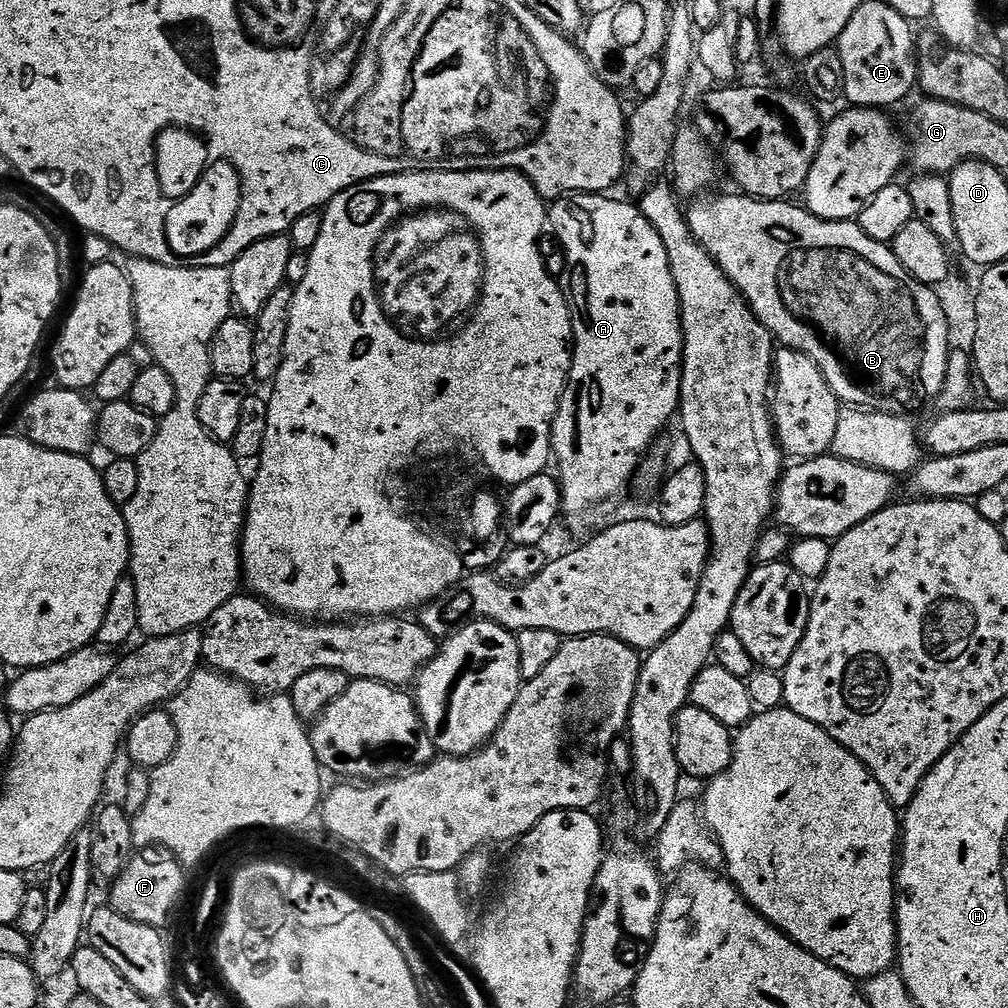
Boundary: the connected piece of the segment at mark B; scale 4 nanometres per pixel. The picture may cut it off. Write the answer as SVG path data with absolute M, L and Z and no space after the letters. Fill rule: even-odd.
M704 194L691 201L687 205L686 215L692 236L718 262L718 266L730 278L730 282L744 296L744 301L752 308L753 314L760 319L762 326L772 333L773 337L783 347L793 348L796 352L806 354L822 370L822 378L834 390L836 397L845 405L863 408L874 412L887 412L901 418L907 417L907 412L916 412L924 408L928 403L939 397L942 386L946 382L946 370L948 369L948 353L950 351L947 342L947 318L943 313L937 296L937 289L927 284L919 284L908 271L898 262L889 245L870 238L860 228L859 223L851 220L823 220L809 212L807 208L799 203L788 204L787 199L783 200L758 200L755 196L712 196Z

